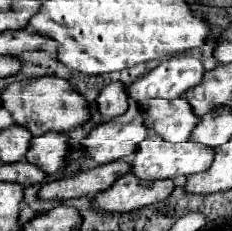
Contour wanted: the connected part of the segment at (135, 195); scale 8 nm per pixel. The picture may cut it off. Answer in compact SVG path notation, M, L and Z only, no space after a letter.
M122 175L110 189L92 199L92 209L100 213L132 213L164 201L172 191L172 181L138 181L138 177Z

